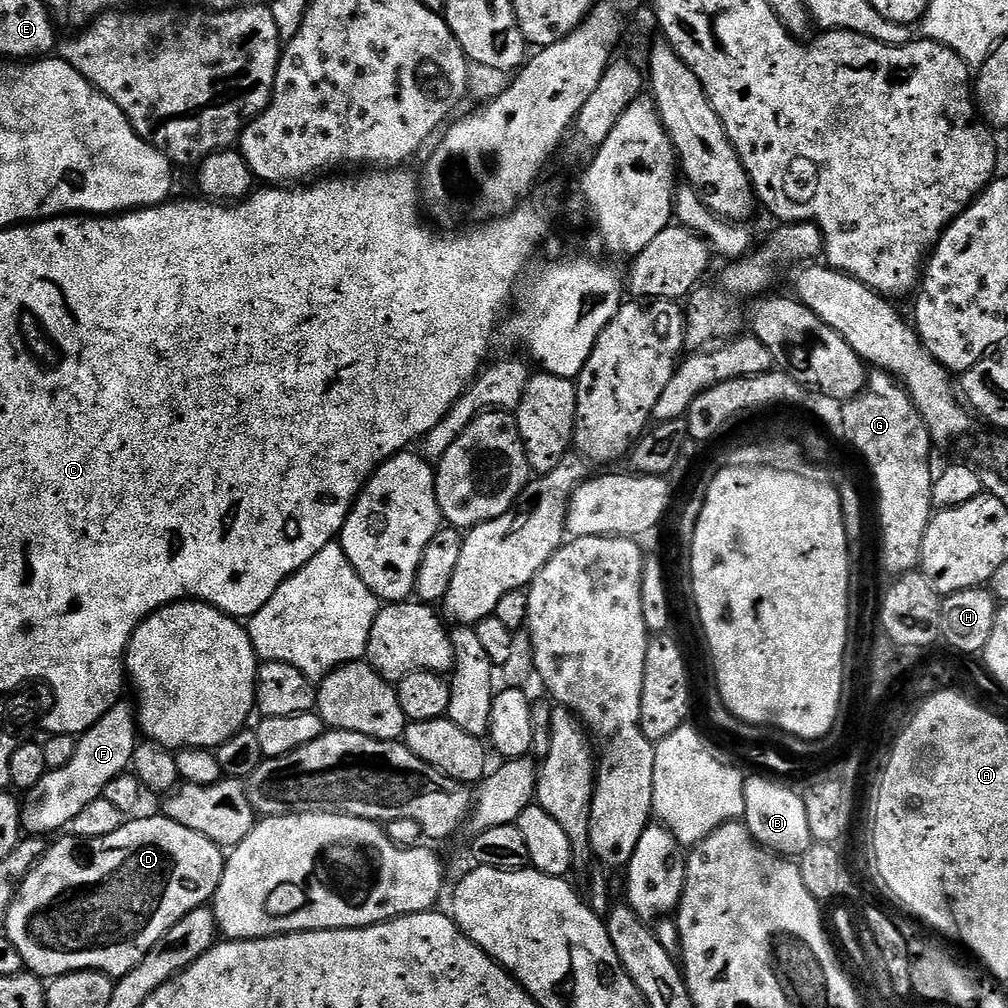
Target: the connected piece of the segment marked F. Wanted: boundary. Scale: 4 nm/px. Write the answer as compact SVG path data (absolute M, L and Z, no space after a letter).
M127 702L115 704L90 731L77 739L74 758L70 758L69 764L51 769L44 775L42 782L38 782L38 786L23 793L20 806L21 829L28 836L41 838L51 837L67 829L84 807L103 797L111 780L129 771L137 743L138 721L133 705Z

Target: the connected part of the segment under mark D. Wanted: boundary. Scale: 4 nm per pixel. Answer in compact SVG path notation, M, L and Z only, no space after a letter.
M163 814L144 816L141 820L129 819L118 830L114 830L114 834L106 834L106 838L84 840L81 836L64 835L56 838L61 838L61 840L53 839L51 841L53 844L49 843L45 847L43 858L26 874L26 878L17 888L16 897L13 898L10 910L6 914L6 926L3 931L10 938L10 942L14 942L18 954L22 954L25 969L33 976L55 978L71 972L94 972L97 970L113 978L130 974L130 970L134 970L134 966L138 966L138 962L142 962L142 958L146 958L146 954L150 954L150 950L160 941L162 934L166 934L166 930L170 930L172 924L186 918L186 914L190 914L190 910L205 907L216 895L218 886L222 882L226 863L225 849L215 844L210 838L174 822L169 816Z

